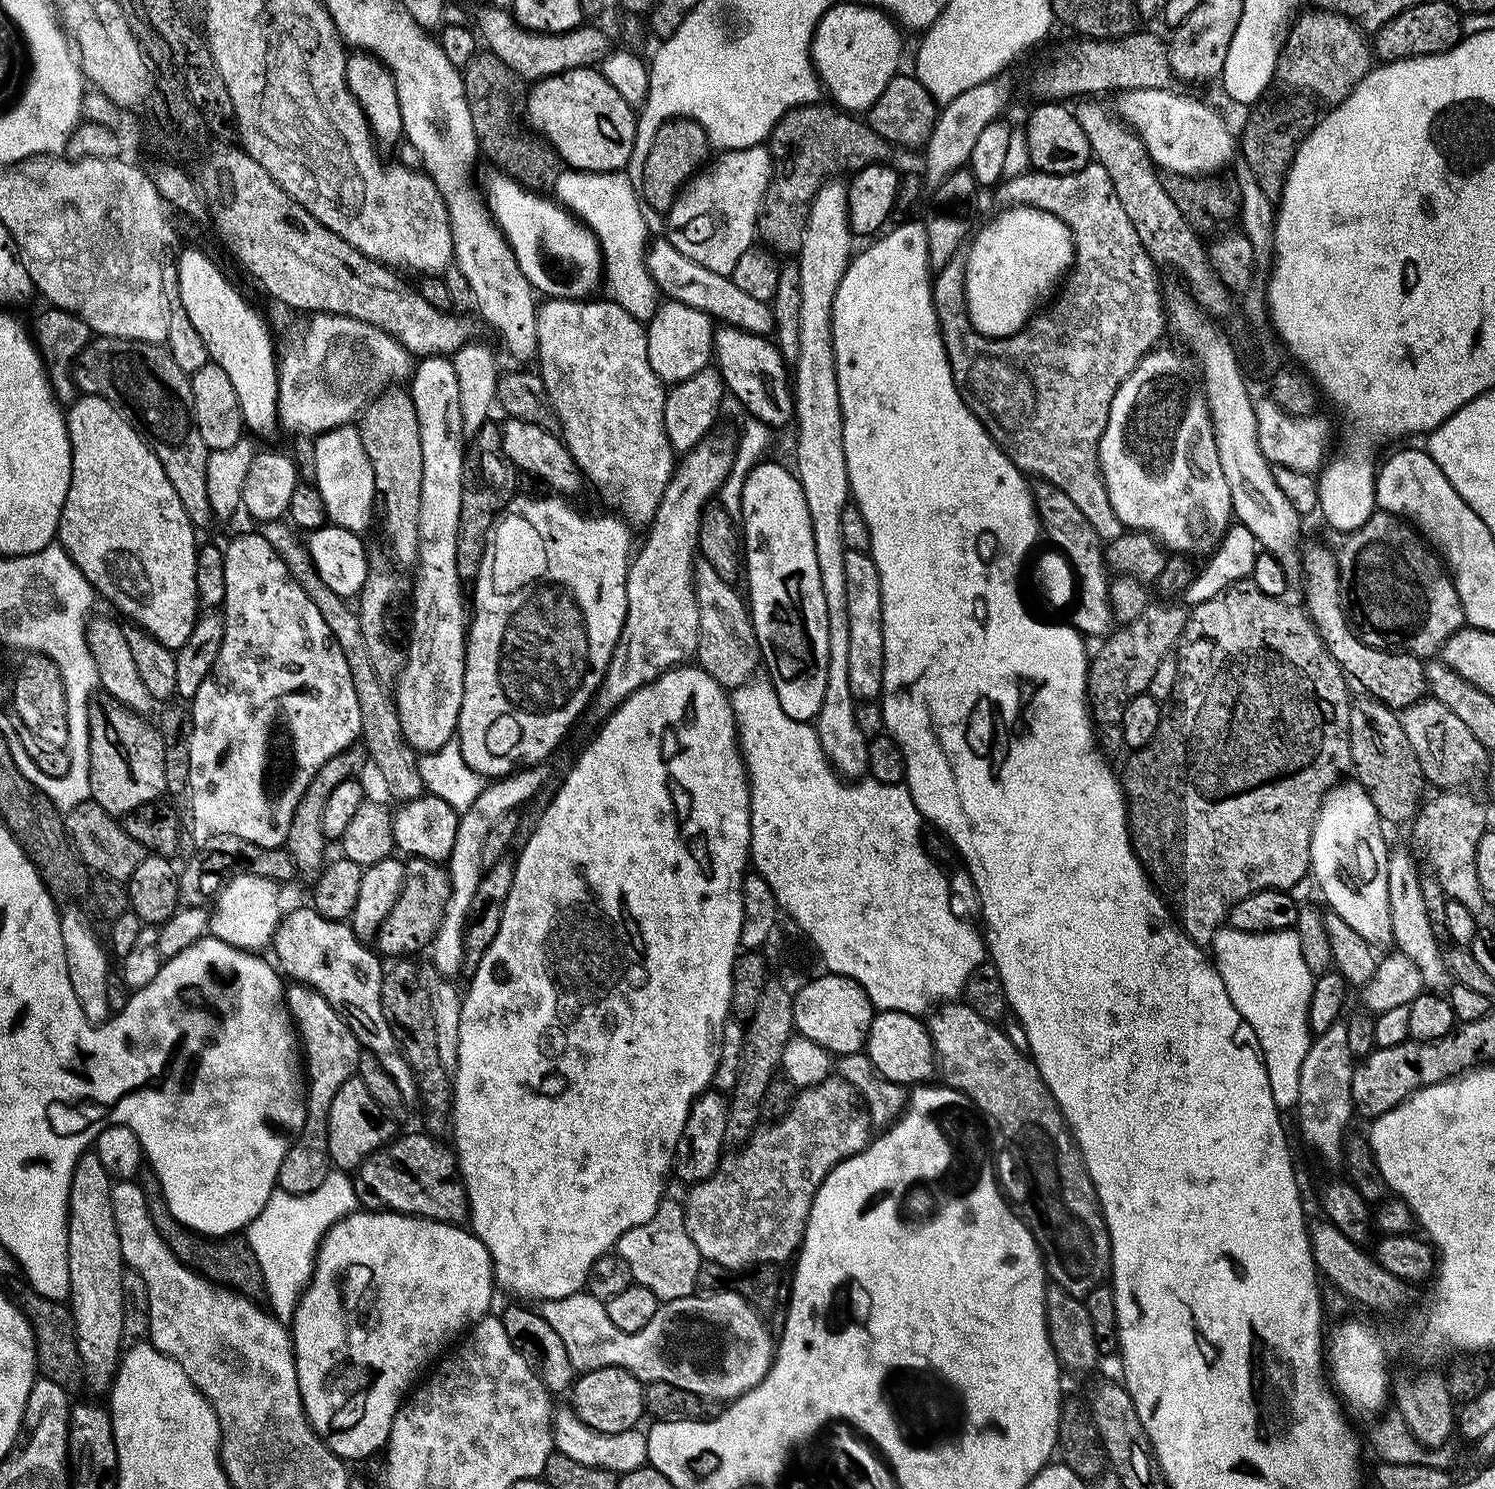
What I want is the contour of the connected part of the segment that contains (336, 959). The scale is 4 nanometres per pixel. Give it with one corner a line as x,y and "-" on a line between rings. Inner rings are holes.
311,906
296,908
289,916
288,913
281,915
280,925
276,928
276,935
272,937
270,948
271,951
276,951
277,961
275,960
275,963
278,965
279,971
289,981
304,984
307,988
312,988
318,994
322,994
322,998
326,998
326,1002
330,1002
334,1006
334,1010
340,1012
340,1017
348,1023
350,1030
356,1035
356,1041
360,1043
361,1049
364,1052
375,1054
384,1072
390,1074
390,1078
394,1078
394,1084
398,1086
398,1090
402,1090
405,1105
416,1104
418,1087
414,1070
404,1057
404,1051
400,1048
400,1043
388,1019
383,1016
382,984
386,968
385,965
380,965
381,957
365,941
359,940
347,923
322,918
322,914
315,912

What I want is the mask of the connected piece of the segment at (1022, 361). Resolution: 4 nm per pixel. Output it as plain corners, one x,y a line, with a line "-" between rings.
1089,162
1082,170
1061,176
1049,172
1029,170
1017,176
1007,177
996,190
996,200
1000,206
1037,208
1043,212
1049,212
1051,216
1057,216
1060,221
1067,224
1068,230
1072,234
1074,259
1070,271
1063,277
1062,287
1055,293
1051,303
1039,314
1033,315
1032,319
1013,336
983,336
982,333
973,328
972,321
968,319
968,303
964,297
965,261
963,259
951,260
948,265
939,269
932,282
932,301
944,349
950,362
952,377
957,390
960,391
960,397
966,402
966,406
980,419
982,426
992,436
993,442
1016,463
1017,468
1028,474
1033,472
1034,475
1040,476
1036,478
1039,478
1043,483
1051,484
1052,487
1062,490
1062,494
1066,494
1066,498
1070,498
1070,502
1074,502
1074,506
1078,506
1078,510
1082,510
1082,518
1086,518
1086,522
1090,522
1090,526
1094,526
1101,541
1116,540
1126,529
1124,523
1118,518
1118,514
1114,514
1114,508
1110,506
1110,498
1106,494
1106,486
1100,473
1100,439
1106,430
1106,422
1110,418
1110,406
1114,402
1114,394
1118,394
1122,382
1138,366
1140,359
1161,343
1160,335
1163,334
1164,328
1166,332
1166,300
1165,297
1160,297
1160,286
1156,282
1157,265
1142,246
1136,233
1136,227
1130,222
1130,218
1126,218
1126,210
1122,210
1122,202
1118,202
1118,194
1110,182
1110,174
1106,174
1106,170
1101,164

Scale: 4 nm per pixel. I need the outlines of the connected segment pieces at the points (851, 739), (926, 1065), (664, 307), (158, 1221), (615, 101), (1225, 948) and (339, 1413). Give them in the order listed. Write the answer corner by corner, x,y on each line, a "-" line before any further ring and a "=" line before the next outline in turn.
832,178
821,184
815,196
812,197
810,203
807,205
804,233
802,234
802,242
800,243
800,251
798,253
800,289
802,290
802,318
800,319
800,329
798,330
800,349
798,350
798,358
794,361
794,429
796,428
796,464
794,463
794,471
798,478
798,482
802,486
802,494
806,494
806,510
810,512
810,530
814,532
814,555
818,558
818,574
822,578
822,594
826,598
826,622
828,623
828,633
830,634
830,654
828,655
828,669
826,670
826,695
822,698
822,710
816,716
814,727
818,734
818,738
822,742
822,750
826,754
826,758
829,762
832,763
832,767
840,773
841,777
855,782
861,779
868,770
869,737
864,736
862,730
858,730
858,722
856,721
856,705
858,701
850,690
850,668
847,666
848,655
850,655
850,626
848,615
846,614
846,549
842,542
842,510
850,503
850,493
848,491
848,475
846,474
844,447
842,446
842,416
840,414
838,386
836,385
836,359
832,354
832,299
836,296
836,285
839,284
841,278
843,278
845,270
848,269
848,261
853,255
854,247
852,248
852,240
854,241
854,236
848,227
846,188
843,183
839,184
838,180
839,179
=
898,1010
877,1011
870,1022
870,1030
868,1031
868,1042
866,1045
866,1053
868,1052
868,1060
876,1067
876,1076
881,1080
889,1080
895,1084
903,1084
905,1086
920,1086
931,1076
935,1077
938,1072
936,1062
936,1051
932,1045
932,1035
928,1033
928,1025
920,1016
912,1016
908,1012
899,1012
=
665,299
657,307
652,319
647,321
646,358
650,358
650,370
658,374
665,385
673,386
709,367
714,356
712,338
714,320
707,312
688,306
677,300
=
156,1190
147,1193
146,1206
150,1218
154,1222
158,1234
166,1242
166,1246
172,1249
177,1258
187,1264
193,1272
199,1272
201,1276
207,1276
217,1285
243,1292
249,1298
259,1297
265,1291
264,1275
260,1269
260,1263
247,1239
205,1238
199,1234
193,1234
173,1218
168,1209
168,1203
=
592,66
572,68
567,72
558,73
555,76
547,76
544,79
535,81
535,83
529,87
532,89
528,92
528,120
533,124
531,127
552,145
552,149
556,151
557,157
559,157
563,163
565,160
566,163
564,164
567,165
569,169
577,169
581,172
618,172
628,168
626,167
628,159
631,158
632,151
636,148
636,116
632,113
635,111
633,105
628,103
627,98
610,83
607,75
605,75
603,71
595,72
596,70
597,69
=
1224,926
1212,939
1210,956
1241,1021
1247,1027
1249,1024
1256,1035
1254,1044
1266,1066
1276,1107
1295,1109
1302,1061
1306,1059
1306,1050
1310,1050
1314,1039
1308,1027
1314,973
1302,959
1298,934
1295,930
1239,932
=
357,1210
332,1225
321,1240
320,1248
316,1252
316,1265
312,1268
312,1278
307,1288
300,1293
296,1311
290,1319
290,1335
292,1349
296,1355
300,1401
306,1418
321,1442
341,1460
345,1462
364,1460
367,1456
374,1455
376,1451
379,1453
387,1445
390,1426
392,1419
396,1417
397,1408
400,1407
409,1389
413,1387
412,1379
419,1374
420,1367
427,1362
428,1356
434,1355
443,1346
447,1336
460,1331
463,1333
477,1320
489,1315
491,1308
488,1307
492,1304
492,1288
494,1289
492,1259
483,1242
473,1236
467,1227
460,1227
464,1226
456,1222
428,1220
424,1216
405,1216
402,1212

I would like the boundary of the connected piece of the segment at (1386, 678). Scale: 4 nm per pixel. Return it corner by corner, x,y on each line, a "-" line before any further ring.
1306,544
1298,556
1298,568
1304,571
1302,608
1328,653
1342,665
1343,671
1353,681
1356,679
1368,691
1365,693
1371,699
1380,700
1393,710
1403,710
1425,699
1428,692
1424,673
1425,661
1405,652
1371,648
1363,644
1353,632
1342,607
1342,581
1336,566
1335,553
1329,547
1326,549
1320,544

